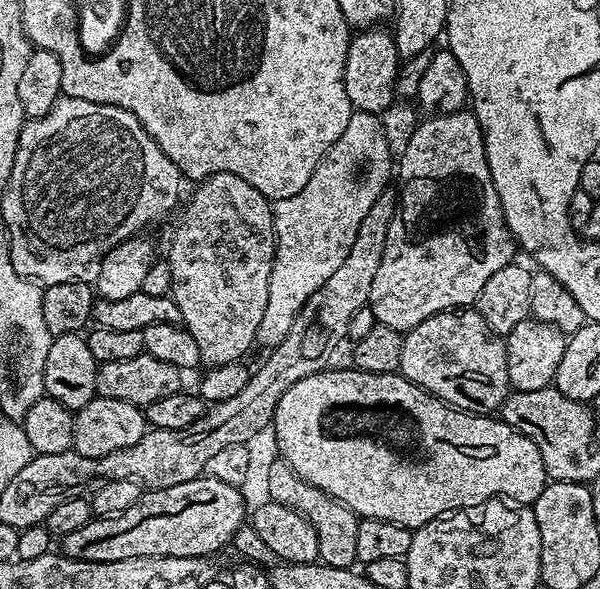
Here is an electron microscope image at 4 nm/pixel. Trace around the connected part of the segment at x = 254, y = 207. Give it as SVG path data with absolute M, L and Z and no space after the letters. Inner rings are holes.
M211 174L198 183L195 195L183 211L178 211L175 231L167 246L165 259L172 272L170 297L175 299L183 317L182 325L197 340L199 361L204 367L240 361L243 353L257 342L257 328L265 316L265 300L269 300L269 272L275 258L275 215L272 203L253 184L245 184L241 176Z

